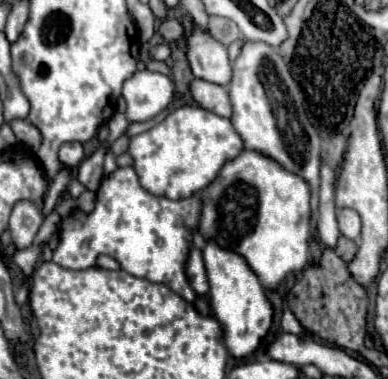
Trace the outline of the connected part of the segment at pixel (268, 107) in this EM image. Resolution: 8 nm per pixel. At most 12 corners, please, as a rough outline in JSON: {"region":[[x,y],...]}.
{"region":[[245,42],[229,84],[233,128],[311,188],[321,138],[277,50]]}

